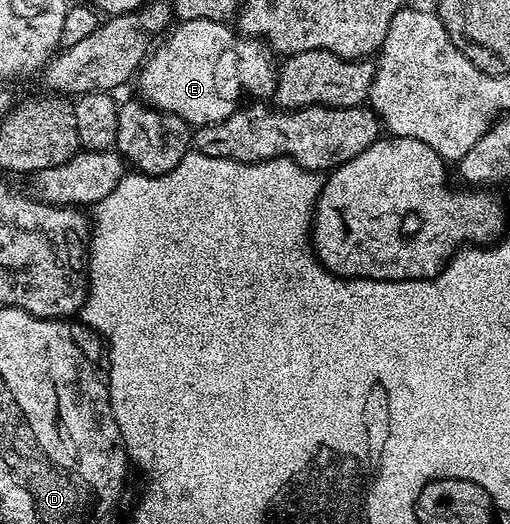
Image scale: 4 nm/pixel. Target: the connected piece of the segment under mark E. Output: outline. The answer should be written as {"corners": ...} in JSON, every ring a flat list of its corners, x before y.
{"corners":[[218,20,177,23,167,33,168,41,145,59,138,73,139,95,159,112,174,114,189,126,230,118,241,103,243,92,253,92,256,98,271,97,276,90,278,68,268,61,265,45,258,40,249,40,233,29,231,32,228,27,227,23]]}

